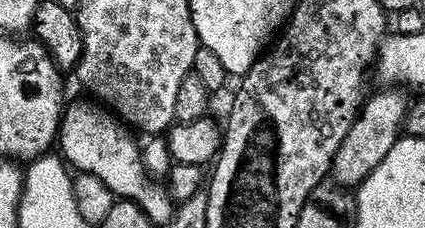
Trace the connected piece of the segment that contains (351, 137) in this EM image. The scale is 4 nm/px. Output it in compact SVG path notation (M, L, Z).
M394 86L382 91L386 92L378 92L375 96L373 93L363 103L348 134L344 134L344 142L340 142L340 150L336 150L332 180L333 183L347 190L366 181L368 174L372 174L372 170L376 166L380 166L384 154L388 154L388 150L392 150L392 146L398 141L400 133L403 131L408 107L408 96L405 96L407 93Z

